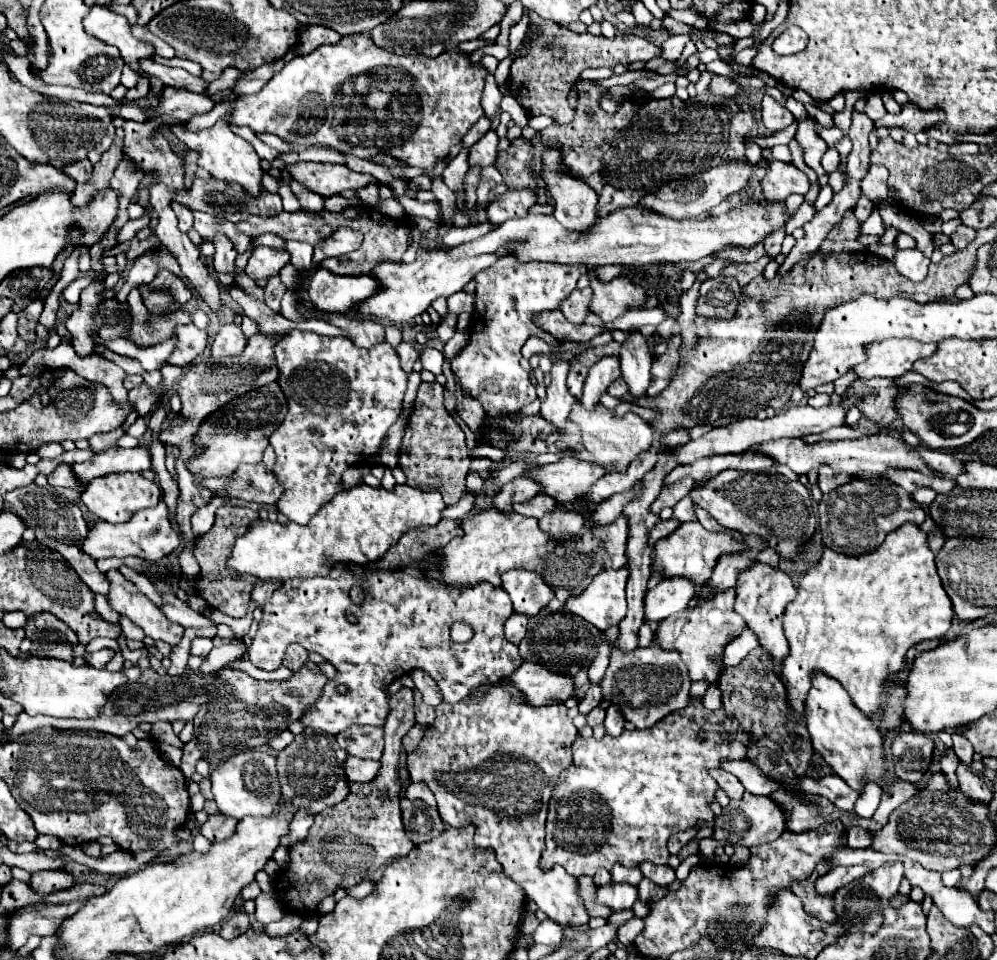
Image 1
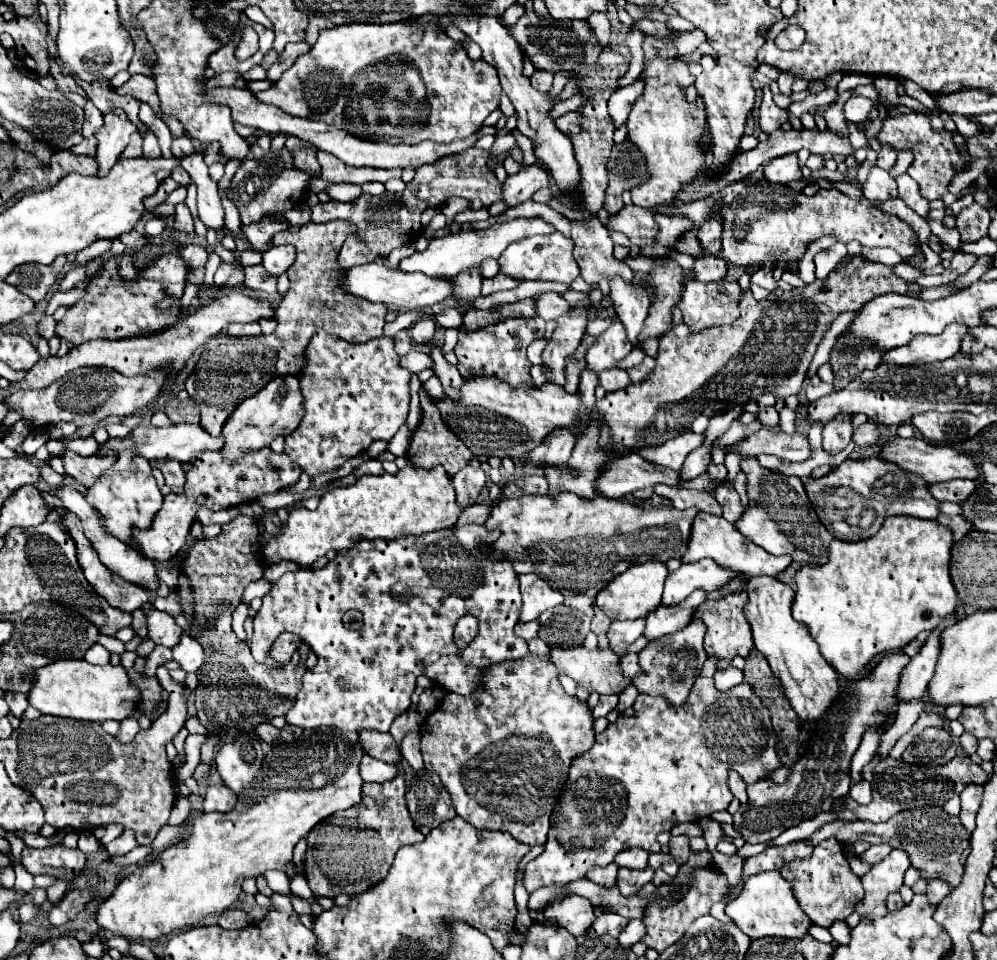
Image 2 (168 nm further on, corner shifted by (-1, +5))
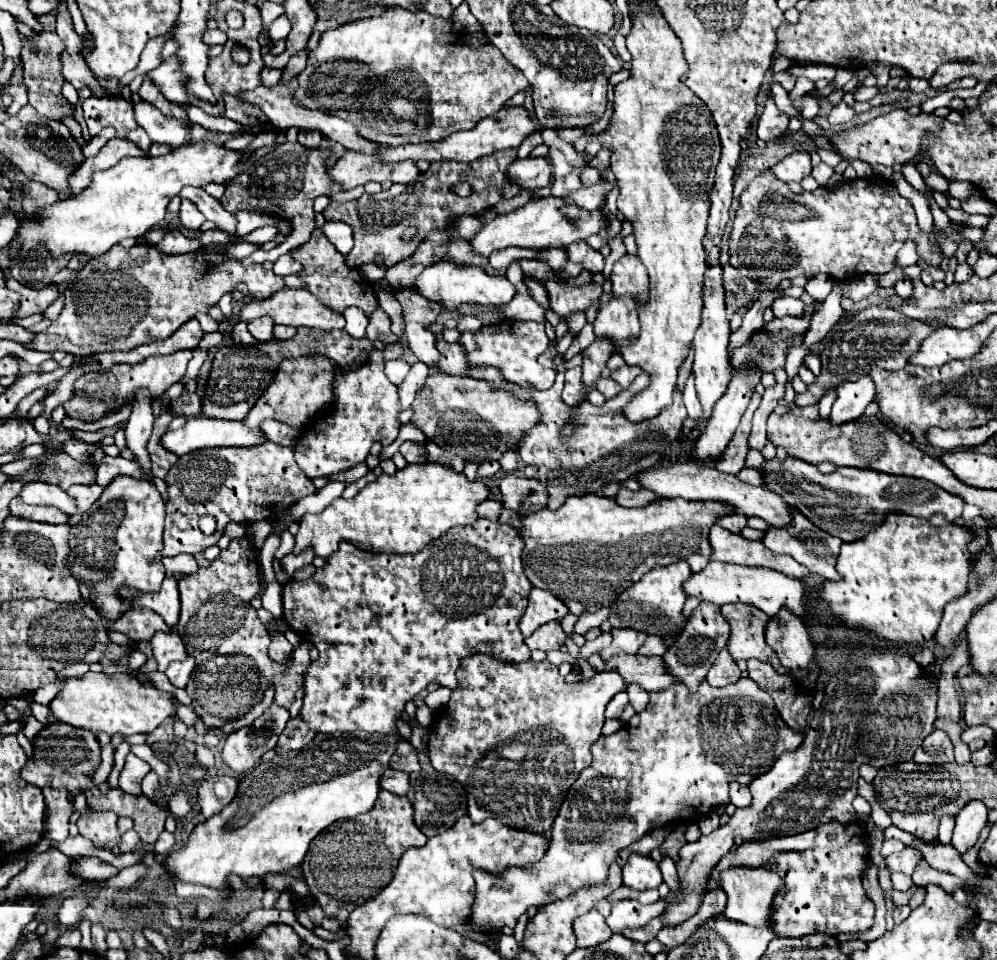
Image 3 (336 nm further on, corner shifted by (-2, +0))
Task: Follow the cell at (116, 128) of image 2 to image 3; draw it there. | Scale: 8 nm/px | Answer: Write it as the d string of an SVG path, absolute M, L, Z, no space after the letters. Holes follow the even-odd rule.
M88 98L82 102L86 124L90 135L98 134L103 128L138 128L134 122L134 108L124 98L104 100Z

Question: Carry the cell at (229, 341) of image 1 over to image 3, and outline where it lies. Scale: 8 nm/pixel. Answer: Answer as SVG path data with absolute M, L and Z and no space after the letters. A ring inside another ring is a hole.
M258 318L248 324L248 332L258 342L268 342L268 340L272 340L272 326L274 326L274 322L270 318Z

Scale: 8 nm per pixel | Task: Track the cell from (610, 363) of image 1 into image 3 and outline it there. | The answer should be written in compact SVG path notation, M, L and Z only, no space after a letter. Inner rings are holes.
M612 298L600 308L594 320L594 334L596 338L610 338L616 352L624 340L636 340L640 334L636 304L630 298Z

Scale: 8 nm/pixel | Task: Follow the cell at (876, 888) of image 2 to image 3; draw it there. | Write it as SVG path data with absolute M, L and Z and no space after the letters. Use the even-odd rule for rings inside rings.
M906 846L902 852L898 852L898 854L890 854L890 856L886 858L886 868L888 868L890 872L912 874L912 872L914 872L914 866L918 864L920 858L922 858L922 856L920 856L920 852L918 852L916 848Z

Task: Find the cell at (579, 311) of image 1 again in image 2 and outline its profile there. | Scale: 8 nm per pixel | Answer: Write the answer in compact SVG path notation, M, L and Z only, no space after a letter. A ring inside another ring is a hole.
M543 293L535 299L535 313L545 321L553 321L555 317L561 317L563 313L567 313L567 309L569 303L559 293Z

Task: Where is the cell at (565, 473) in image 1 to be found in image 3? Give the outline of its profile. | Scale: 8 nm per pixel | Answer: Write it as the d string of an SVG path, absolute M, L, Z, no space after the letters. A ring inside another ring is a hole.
M692 462L684 464L672 464L672 466L654 466L648 470L642 470L636 474L636 480L642 488L652 490L660 498L684 498L684 500L720 500L730 502L734 506L736 514L744 516L758 516L766 520L770 526L782 526L786 528L790 524L788 504L766 486L752 486L742 480L738 480L732 474L718 472L714 466L696 466Z

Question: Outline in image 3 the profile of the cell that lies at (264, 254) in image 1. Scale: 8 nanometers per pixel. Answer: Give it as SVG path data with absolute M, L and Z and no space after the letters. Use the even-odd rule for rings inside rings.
M284 254L284 256L280 256L276 262L274 262L274 274L278 274L278 276L286 276L286 274L298 274L300 272L300 264L296 262L296 260L292 260L292 256L290 254Z

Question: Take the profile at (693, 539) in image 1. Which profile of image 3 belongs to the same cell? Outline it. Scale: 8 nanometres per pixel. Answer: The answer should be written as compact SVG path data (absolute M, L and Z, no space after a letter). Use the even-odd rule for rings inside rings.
M718 524L710 528L708 540L712 546L712 556L710 556L712 560L728 562L728 564L742 564L742 566L764 566L764 568L778 570L790 578L802 578L810 574L792 556L776 556L762 542L746 540L742 534L724 530Z

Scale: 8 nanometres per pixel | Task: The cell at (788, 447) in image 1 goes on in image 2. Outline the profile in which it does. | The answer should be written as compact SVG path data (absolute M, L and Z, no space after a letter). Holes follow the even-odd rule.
M915 437L891 439L887 445L881 447L879 457L901 465L901 469L909 469L911 473L919 473L921 477L925 477L925 481L931 481L931 483L951 481L951 479L973 479L975 481L981 477L981 471L979 471L977 463L973 461L973 457L969 457L969 453L963 453L963 451L949 447L949 445L935 445L925 439L915 439Z

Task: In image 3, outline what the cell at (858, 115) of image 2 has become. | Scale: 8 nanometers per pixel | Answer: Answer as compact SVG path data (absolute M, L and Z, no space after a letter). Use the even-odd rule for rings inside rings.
M840 102L838 106L832 108L832 112L830 112L830 116L828 116L828 122L830 122L830 124L844 124L844 122L852 120L854 116L856 116L856 110L850 108L850 106L846 106L844 102Z

